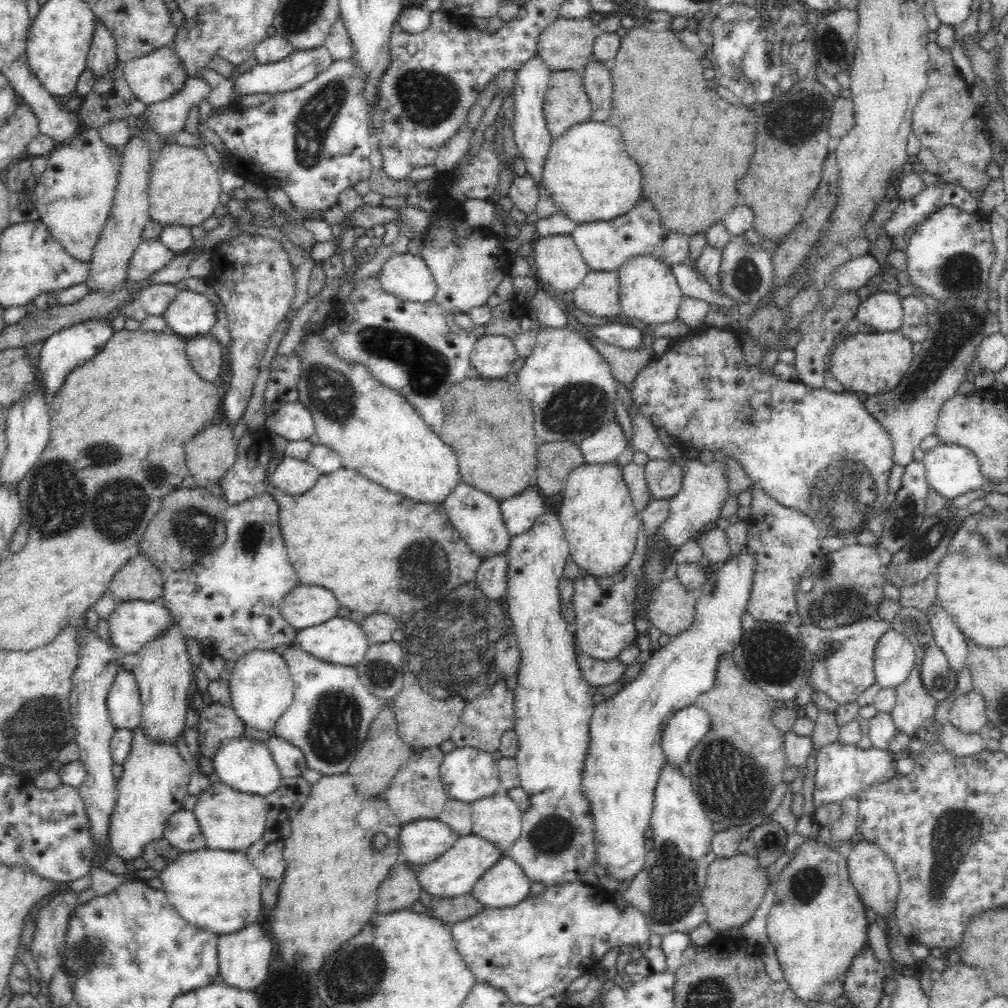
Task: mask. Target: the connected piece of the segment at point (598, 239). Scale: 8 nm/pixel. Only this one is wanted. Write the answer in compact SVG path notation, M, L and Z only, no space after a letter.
M644 198L634 206L634 210L617 218L578 223L570 235L589 270L594 271L617 271L624 263L640 256L656 258L671 268L674 264L687 262L689 254L689 237L664 227L654 204Z

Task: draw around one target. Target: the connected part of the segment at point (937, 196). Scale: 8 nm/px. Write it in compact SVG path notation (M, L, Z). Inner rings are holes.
M954 183L924 188L914 198L900 200L898 208L881 228L888 238L893 239L894 236L904 234L911 226L947 205L956 206L966 213L975 213L979 209L979 200L974 199L962 186Z

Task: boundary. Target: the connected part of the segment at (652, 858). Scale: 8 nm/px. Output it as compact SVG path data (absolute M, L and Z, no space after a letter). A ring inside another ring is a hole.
M666 760L656 778L654 791L654 805L648 824L653 833L651 838L653 847L646 852L641 871L636 872L628 889L621 893L627 904L635 906L644 914L650 932L664 937L673 931L688 933L705 922L706 909L700 903L700 896L706 886L708 866L714 862L717 856L713 851L711 839L715 833L712 829L712 820L706 815L704 806L695 794L690 779L680 767L674 766Z

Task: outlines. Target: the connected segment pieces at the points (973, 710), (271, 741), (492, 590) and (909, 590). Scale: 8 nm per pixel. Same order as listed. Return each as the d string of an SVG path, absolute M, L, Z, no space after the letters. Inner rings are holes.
M972 691L958 695L949 712L949 723L962 734L978 734L988 718L983 697Z
M273 734L265 743L268 745L268 750L271 752L282 778L301 776L306 770L304 755L297 746Z
M507 551L483 558L475 576L477 587L485 592L488 600L498 600L507 591Z
M932 572L922 582L912 586L899 588L901 607L912 607L924 612L929 612L937 600L937 573Z

